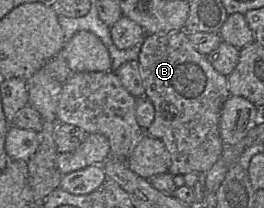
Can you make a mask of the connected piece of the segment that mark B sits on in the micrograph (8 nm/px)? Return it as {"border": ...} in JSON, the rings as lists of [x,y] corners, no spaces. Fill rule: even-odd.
{"border":[[[175,31],[167,34],[146,34],[138,62],[141,68],[145,94],[153,103],[155,117],[146,133],[160,139],[170,154],[169,172],[185,175],[189,172],[207,173],[224,150],[219,132],[221,109],[230,96],[228,76],[219,74],[207,60],[207,55],[198,52],[190,43],[188,32]]]}

